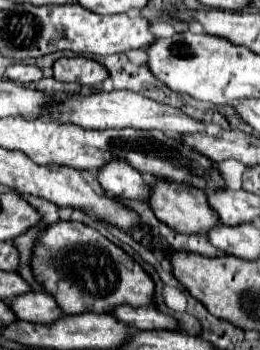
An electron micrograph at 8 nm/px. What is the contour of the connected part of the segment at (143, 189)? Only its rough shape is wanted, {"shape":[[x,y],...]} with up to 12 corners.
{"shape":[[123,162],[99,168],[103,190],[119,200],[149,198],[147,176]]}

